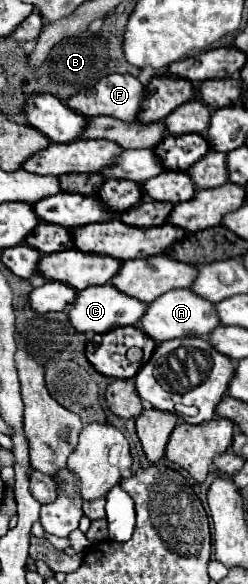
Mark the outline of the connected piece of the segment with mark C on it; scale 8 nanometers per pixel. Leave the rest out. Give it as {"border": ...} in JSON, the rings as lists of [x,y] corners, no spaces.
{"border":[[[107,283],[107,285],[87,287],[85,291],[79,291],[67,311],[67,317],[71,327],[75,327],[75,331],[79,333],[107,333],[117,327],[135,325],[137,319],[141,319],[143,309],[145,305],[137,303],[137,299],[129,299],[129,295],[121,295],[121,291],[117,291],[111,283]]]}

